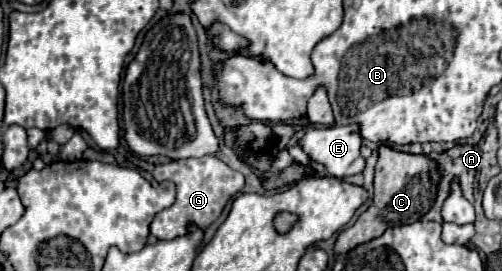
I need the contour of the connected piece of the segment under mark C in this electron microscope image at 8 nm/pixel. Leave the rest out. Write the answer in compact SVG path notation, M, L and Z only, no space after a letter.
M387 145L379 147L379 159L375 167L375 191L373 191L373 205L359 215L353 227L339 233L335 241L335 253L347 253L361 243L367 243L379 237L391 225L407 225L415 223L429 211L435 201L435 191L439 183L439 169L437 163L425 155L409 155L395 151Z

